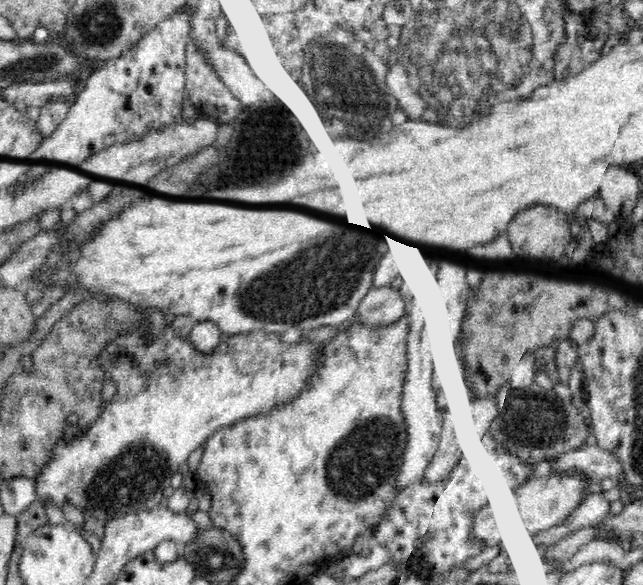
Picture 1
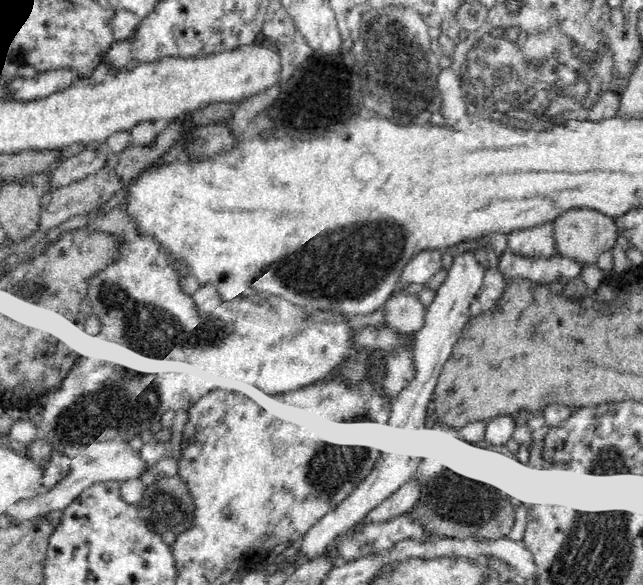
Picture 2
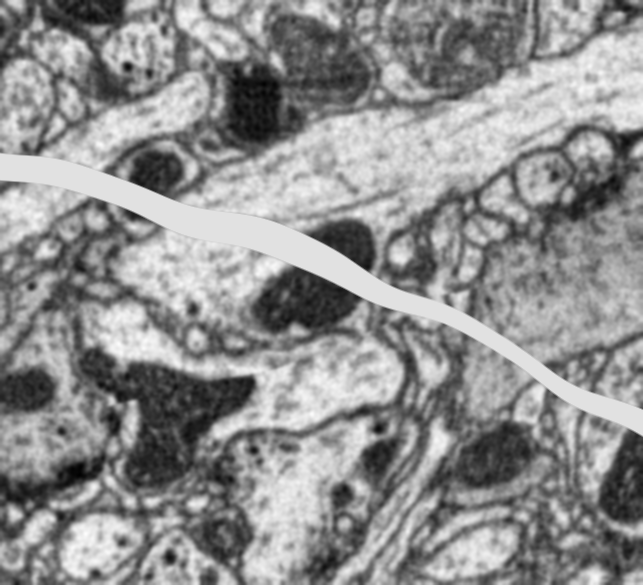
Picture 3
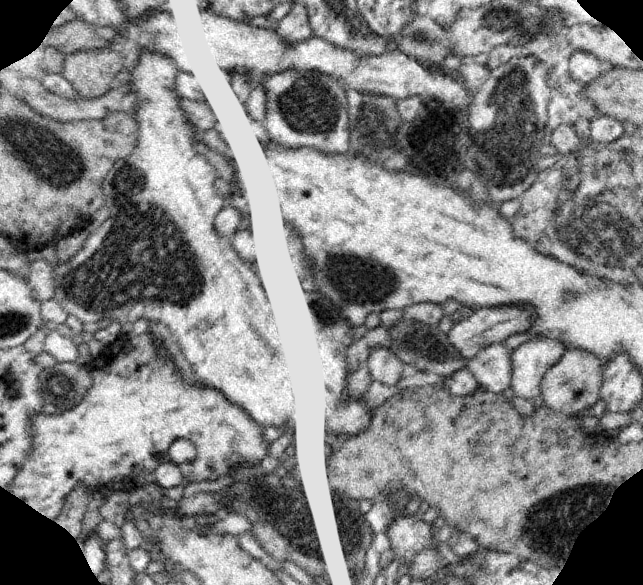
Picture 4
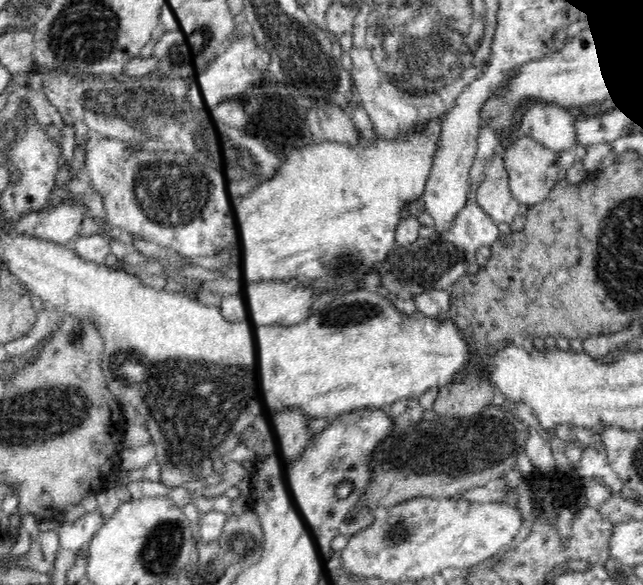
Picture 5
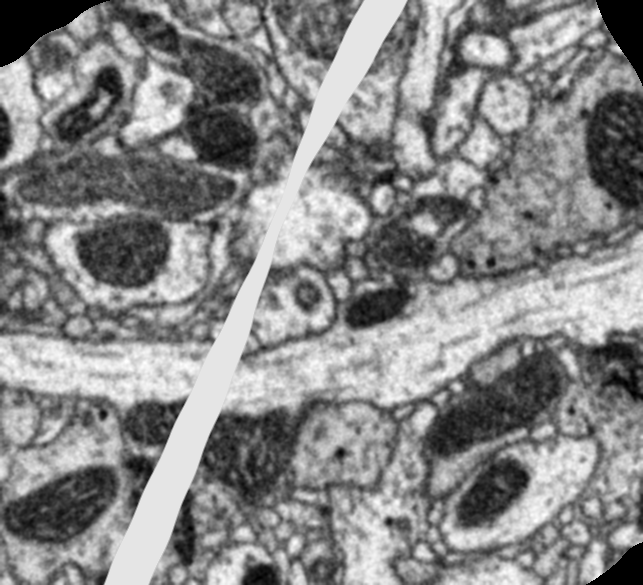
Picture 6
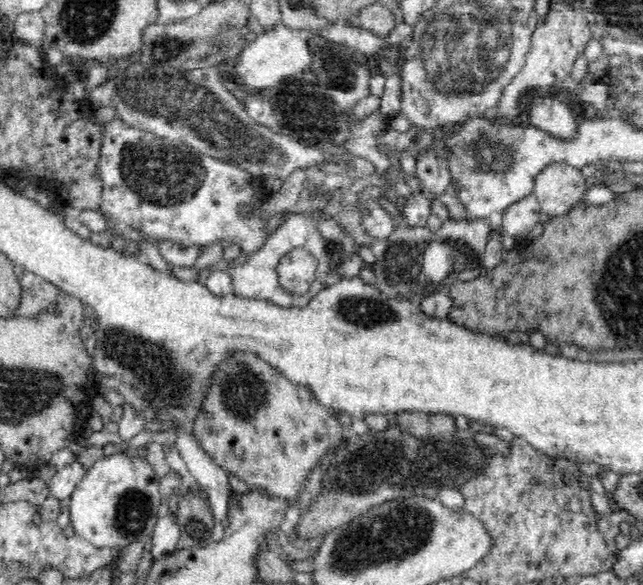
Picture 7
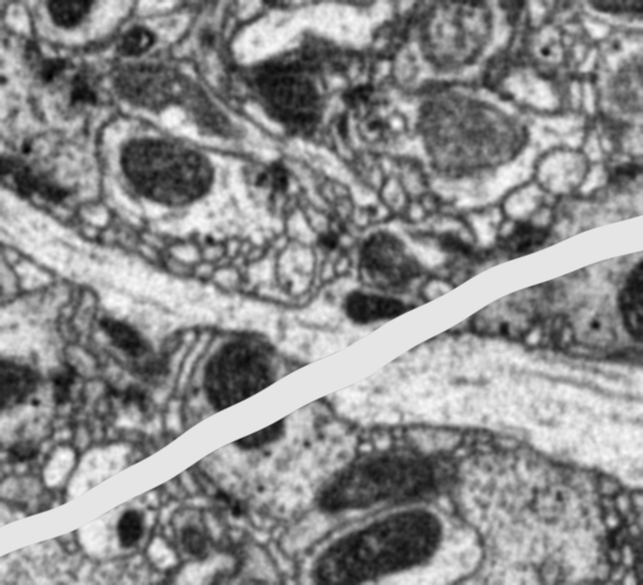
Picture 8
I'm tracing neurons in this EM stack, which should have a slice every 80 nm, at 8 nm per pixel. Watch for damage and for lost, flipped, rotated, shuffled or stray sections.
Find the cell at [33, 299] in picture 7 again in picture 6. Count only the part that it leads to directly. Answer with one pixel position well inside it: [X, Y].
[58, 412]

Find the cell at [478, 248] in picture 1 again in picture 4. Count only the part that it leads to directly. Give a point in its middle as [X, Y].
[531, 360]

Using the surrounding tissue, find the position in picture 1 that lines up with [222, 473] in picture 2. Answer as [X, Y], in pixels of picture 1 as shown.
[246, 505]

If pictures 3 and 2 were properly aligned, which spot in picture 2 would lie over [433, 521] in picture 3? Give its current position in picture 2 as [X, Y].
[377, 538]

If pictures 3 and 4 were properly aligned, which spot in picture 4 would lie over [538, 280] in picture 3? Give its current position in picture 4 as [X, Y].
[470, 437]

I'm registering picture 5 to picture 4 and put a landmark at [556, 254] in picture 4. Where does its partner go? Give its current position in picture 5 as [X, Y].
[421, 109]

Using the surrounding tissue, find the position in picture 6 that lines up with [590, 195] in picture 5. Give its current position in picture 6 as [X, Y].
[570, 106]

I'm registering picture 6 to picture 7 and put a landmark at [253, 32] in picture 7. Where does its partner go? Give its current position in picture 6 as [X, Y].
[133, 78]

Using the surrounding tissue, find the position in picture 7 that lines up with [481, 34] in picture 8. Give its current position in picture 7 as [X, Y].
[492, 54]

